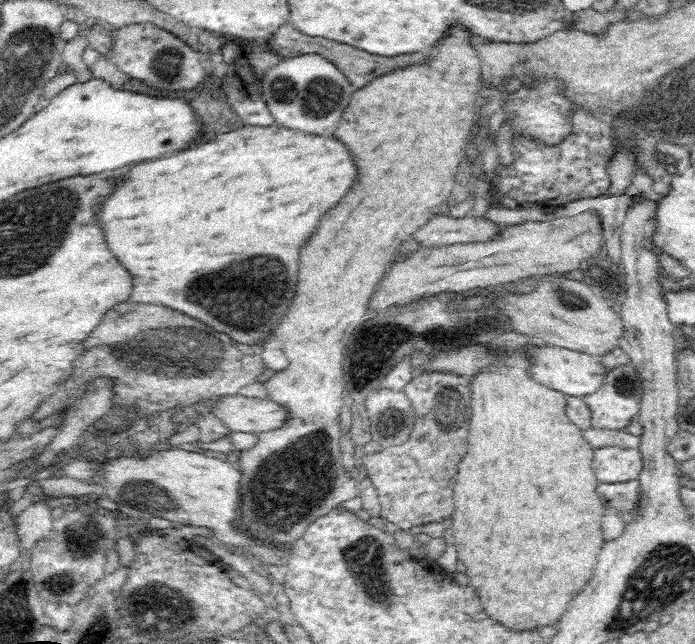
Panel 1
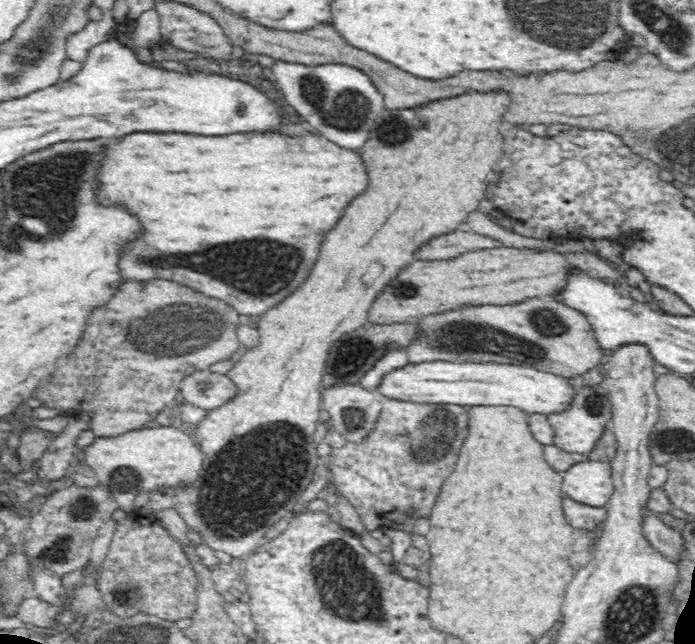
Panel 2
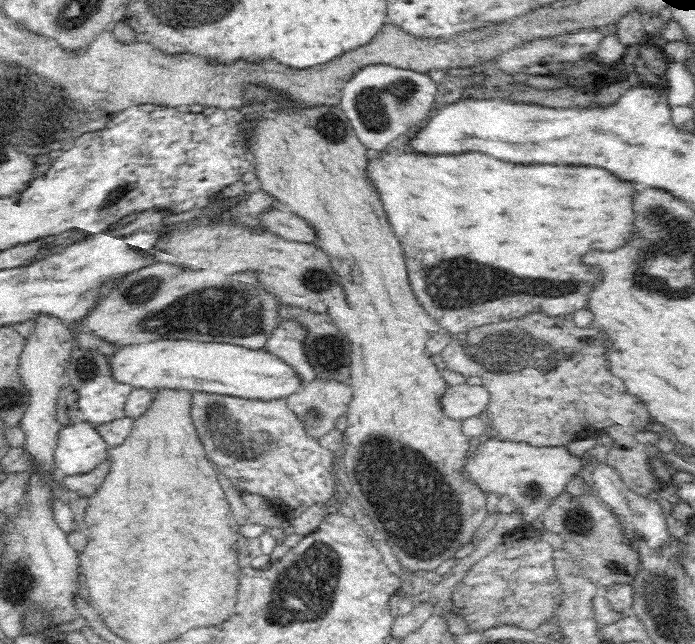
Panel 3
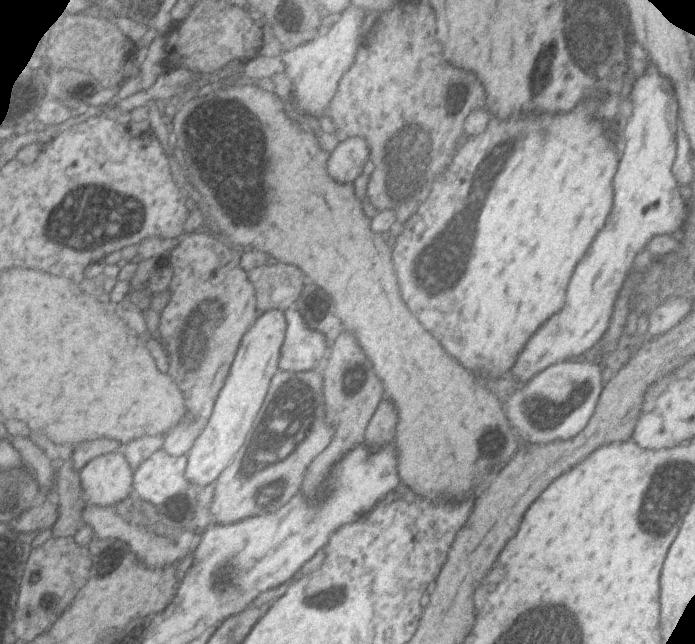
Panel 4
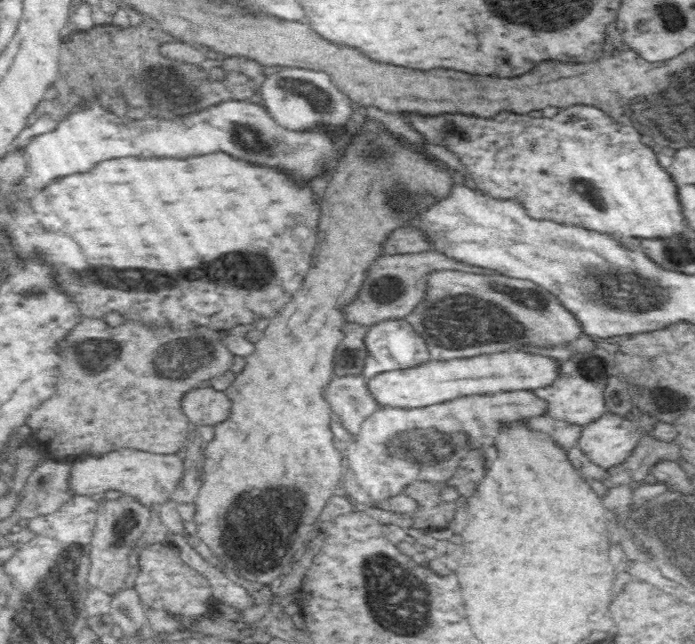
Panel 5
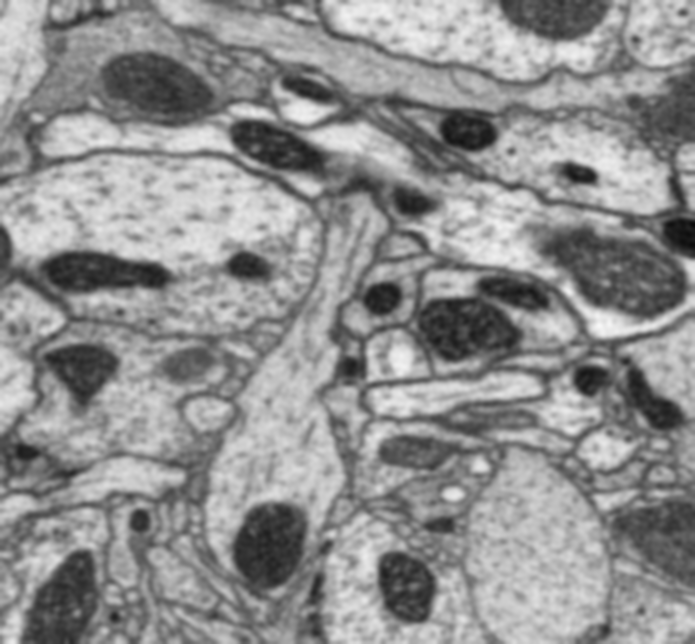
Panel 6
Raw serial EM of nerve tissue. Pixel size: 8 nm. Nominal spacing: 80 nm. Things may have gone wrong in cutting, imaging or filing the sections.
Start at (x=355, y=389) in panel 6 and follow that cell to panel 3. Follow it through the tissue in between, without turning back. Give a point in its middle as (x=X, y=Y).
(x=317, y=406)

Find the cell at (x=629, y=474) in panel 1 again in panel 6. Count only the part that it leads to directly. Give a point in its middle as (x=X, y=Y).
(x=606, y=449)

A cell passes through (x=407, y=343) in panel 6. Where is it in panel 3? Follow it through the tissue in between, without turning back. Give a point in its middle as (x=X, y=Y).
(x=287, y=341)

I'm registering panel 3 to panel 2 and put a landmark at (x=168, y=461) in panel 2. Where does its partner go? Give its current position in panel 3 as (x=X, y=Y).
(x=491, y=473)

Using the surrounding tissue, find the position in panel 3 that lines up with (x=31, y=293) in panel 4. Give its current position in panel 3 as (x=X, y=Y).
(x=208, y=605)

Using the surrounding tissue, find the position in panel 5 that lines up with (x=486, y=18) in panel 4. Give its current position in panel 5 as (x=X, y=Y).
(x=16, y=363)

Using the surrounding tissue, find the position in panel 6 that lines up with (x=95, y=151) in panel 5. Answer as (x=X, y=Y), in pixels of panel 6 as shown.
(x=85, y=140)

